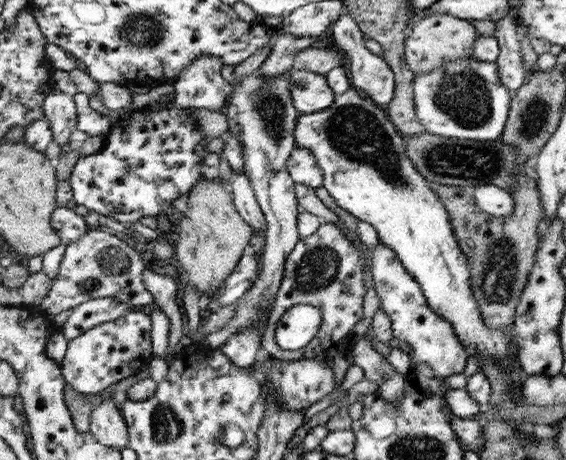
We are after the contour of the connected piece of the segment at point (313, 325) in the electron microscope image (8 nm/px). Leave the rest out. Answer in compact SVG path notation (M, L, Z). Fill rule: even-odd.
M294 306L283 316L276 329L277 341L284 350L306 347L317 335L321 325L318 310L312 306Z

